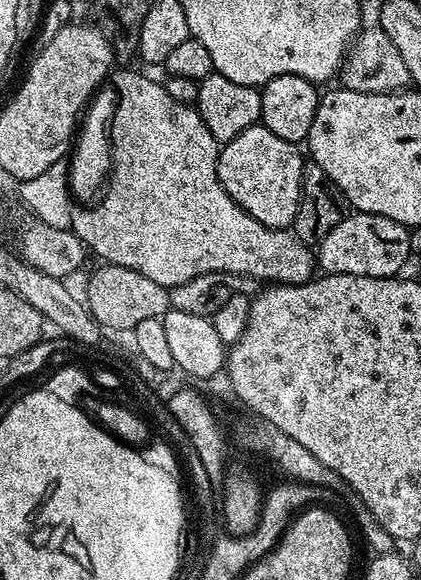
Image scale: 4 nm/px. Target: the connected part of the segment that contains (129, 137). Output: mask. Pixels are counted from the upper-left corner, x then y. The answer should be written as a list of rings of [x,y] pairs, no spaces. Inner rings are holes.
[[[121,67],[121,70],[118,68],[111,77],[111,85],[117,89],[119,99],[118,109],[115,111],[113,123],[110,127],[112,170],[108,176],[107,184],[96,203],[90,204],[88,207],[74,208],[73,211],[71,228],[74,235],[85,245],[86,250],[92,256],[94,253],[95,256],[102,257],[100,259],[102,262],[119,267],[129,267],[132,271],[141,272],[149,279],[154,280],[155,283],[166,287],[187,283],[204,273],[238,273],[244,277],[254,277],[259,283],[276,283],[279,285],[301,285],[305,281],[313,280],[315,276],[315,253],[310,246],[302,243],[289,229],[272,229],[263,223],[259,223],[259,219],[247,215],[247,211],[243,211],[233,202],[231,195],[227,195],[227,191],[217,174],[219,143],[213,138],[211,131],[207,131],[207,123],[203,123],[203,119],[197,113],[196,108],[171,99],[171,95],[167,95],[165,86],[160,80],[152,81],[151,78],[144,77],[143,74],[136,73],[135,70],[129,68],[133,67]]]

